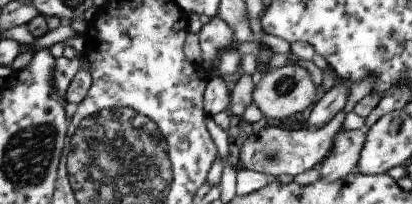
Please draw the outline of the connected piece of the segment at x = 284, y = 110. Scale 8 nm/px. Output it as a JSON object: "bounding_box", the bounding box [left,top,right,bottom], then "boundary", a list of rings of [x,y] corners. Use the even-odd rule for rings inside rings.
{"bounding_box":[254,63,316,123],"boundary":[[[288,63],[281,68],[272,68],[263,73],[254,90],[254,104],[262,111],[263,122],[282,123],[308,109],[316,99],[316,89],[310,73],[298,64]]]}

